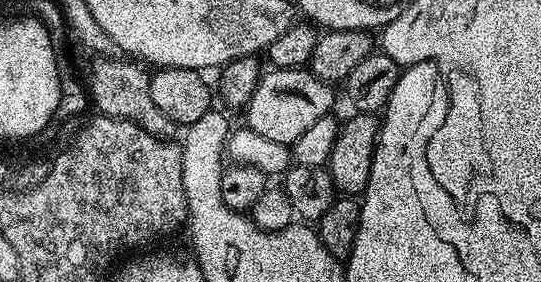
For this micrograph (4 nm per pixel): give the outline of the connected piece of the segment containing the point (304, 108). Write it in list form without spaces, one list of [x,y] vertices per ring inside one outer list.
[[[280,67],[268,72],[260,78],[251,100],[247,102],[246,126],[271,141],[294,145],[297,137],[301,137],[313,121],[332,114],[331,106],[335,103],[332,84],[318,79],[311,70],[302,67]]]

